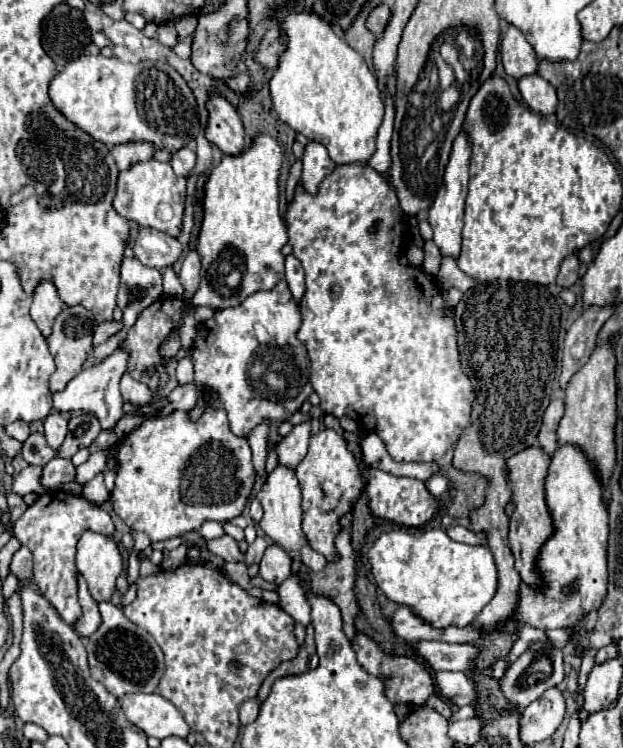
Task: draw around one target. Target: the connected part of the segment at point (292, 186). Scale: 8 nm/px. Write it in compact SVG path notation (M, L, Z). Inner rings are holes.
M297 159L289 170L289 177L286 183L286 199L290 203L293 200L293 196L296 190L296 186L300 181L302 173L302 160Z

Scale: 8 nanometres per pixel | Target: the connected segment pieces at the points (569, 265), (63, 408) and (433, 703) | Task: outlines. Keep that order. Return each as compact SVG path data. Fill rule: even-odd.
M570 254L562 260L560 264L560 272L556 278L556 284L562 288L570 288L576 280L578 280L578 268L580 268L580 260L576 254Z
M118 348L114 354L110 354L106 360L102 360L100 364L96 366L90 366L90 368L84 368L80 374L76 374L68 386L62 390L62 392L56 392L52 398L54 398L54 408L58 412L76 412L76 408L84 408L86 412L94 414L100 424L102 424L102 430L112 430L116 426L116 422L122 418L122 394L120 394L120 388L118 388L118 382L120 382L120 376L124 374L126 370L126 364L130 360L130 352L128 348Z
M432 694L432 696L426 700L426 706L432 708L432 710L436 710L438 714L442 714L444 718L450 718L450 714L452 714L450 706L448 706L448 704L438 696L438 694Z

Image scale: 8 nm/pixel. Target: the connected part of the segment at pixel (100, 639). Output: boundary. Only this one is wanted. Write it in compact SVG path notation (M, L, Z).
M100 602L98 608L102 614L102 624L86 642L90 674L98 682L102 682L106 690L116 698L122 698L124 694L132 694L132 692L152 694L166 670L164 654L160 646L146 630L134 626L124 616L124 612L112 602Z

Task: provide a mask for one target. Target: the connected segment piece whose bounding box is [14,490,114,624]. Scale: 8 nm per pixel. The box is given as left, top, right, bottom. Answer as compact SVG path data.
M52 490L38 496L38 500L32 506L28 506L28 510L14 522L14 536L20 540L22 546L30 548L32 552L34 558L32 570L36 570L36 584L40 592L58 610L60 618L68 624L74 624L74 618L78 618L74 556L76 556L76 542L86 530L112 536L114 524L100 506L84 500L82 496L74 496L62 490Z

